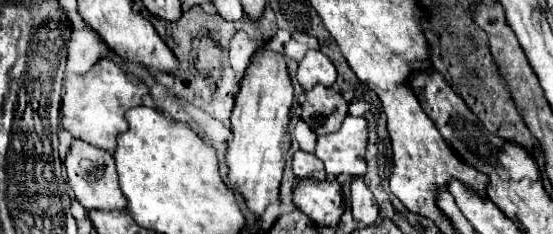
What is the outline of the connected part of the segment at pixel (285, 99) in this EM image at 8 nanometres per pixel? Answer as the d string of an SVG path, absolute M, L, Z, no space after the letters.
M259 48L241 80L239 94L235 98L235 106L231 112L231 132L233 140L227 148L227 164L229 164L229 180L237 192L241 192L247 200L247 206L261 218L267 204L279 198L281 174L285 168L285 156L291 146L289 122L291 122L291 102L293 102L293 86L287 72L287 60L283 54L269 52Z

